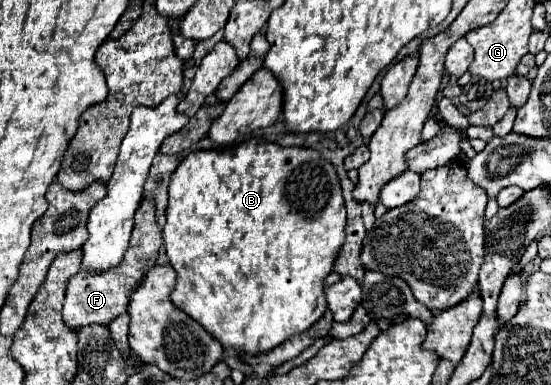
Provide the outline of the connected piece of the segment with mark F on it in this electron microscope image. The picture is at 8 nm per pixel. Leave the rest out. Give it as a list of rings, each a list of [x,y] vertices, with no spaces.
[[[144,198],[140,203],[140,208],[138,208],[136,226],[134,226],[134,232],[130,238],[130,246],[128,246],[126,254],[122,256],[120,264],[108,272],[80,270],[78,274],[74,274],[70,278],[68,288],[66,288],[64,310],[62,310],[66,324],[74,330],[88,326],[88,324],[94,324],[94,322],[108,326],[110,320],[114,320],[116,316],[126,312],[128,302],[130,302],[130,294],[138,288],[138,284],[146,276],[148,264],[156,264],[160,246],[162,246],[162,234],[160,234],[158,222],[156,222],[156,204],[154,204],[154,198]]]

